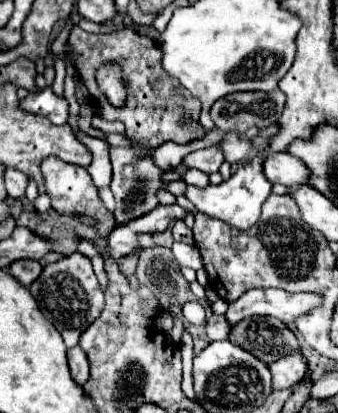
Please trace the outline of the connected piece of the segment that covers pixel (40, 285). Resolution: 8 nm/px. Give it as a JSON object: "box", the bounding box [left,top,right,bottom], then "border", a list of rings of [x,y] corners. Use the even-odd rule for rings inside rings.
{"box":[29,252,103,348],"border":[[[79,252],[71,256],[63,256],[57,262],[47,264],[41,276],[29,286],[29,290],[39,302],[39,308],[45,314],[45,318],[51,320],[61,332],[67,348],[77,346],[79,336],[99,318],[103,310],[103,290],[99,288],[99,282],[93,274],[91,260]],[[59,272],[63,276],[59,276]]]}

